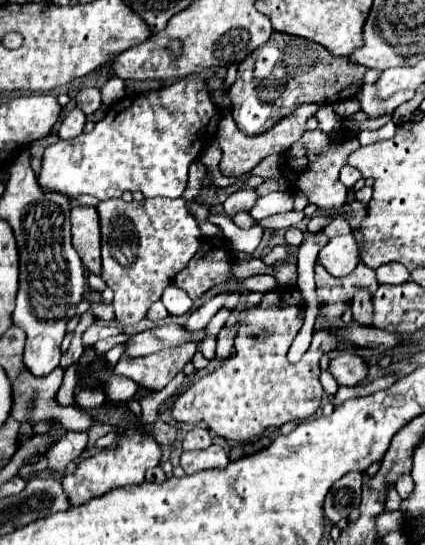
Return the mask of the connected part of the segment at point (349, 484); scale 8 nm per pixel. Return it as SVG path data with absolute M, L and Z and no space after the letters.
M352 471L338 479L324 501L324 513L332 523L348 519L350 511L360 505L362 495L362 473Z

